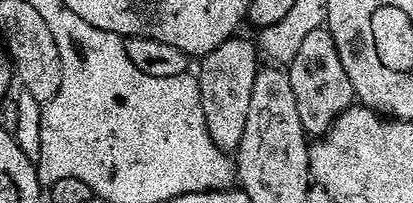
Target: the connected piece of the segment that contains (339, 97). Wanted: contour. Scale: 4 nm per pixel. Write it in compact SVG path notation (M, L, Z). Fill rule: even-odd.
M321 28L312 31L300 46L299 54L288 66L290 75L290 87L298 101L298 111L302 117L302 129L311 135L318 136L323 133L322 126L322 102L331 102L335 111L341 112L347 109L352 98L352 87L347 67L342 67L342 58L338 55L338 46L331 31Z

